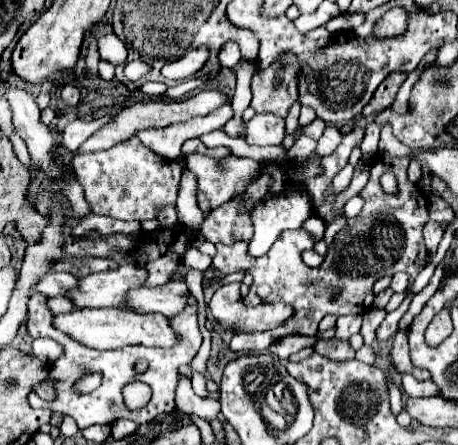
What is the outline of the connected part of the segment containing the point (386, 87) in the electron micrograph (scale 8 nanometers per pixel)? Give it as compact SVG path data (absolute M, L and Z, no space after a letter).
M393 72L391 76L387 76L387 78L379 84L379 88L377 88L377 92L373 94L373 98L369 100L369 104L363 108L363 114L365 114L365 116L371 116L371 114L377 114L377 112L389 108L389 106L393 104L393 100L395 100L397 90L399 90L399 86L403 84L403 80L405 80L405 74L403 74L403 72Z

